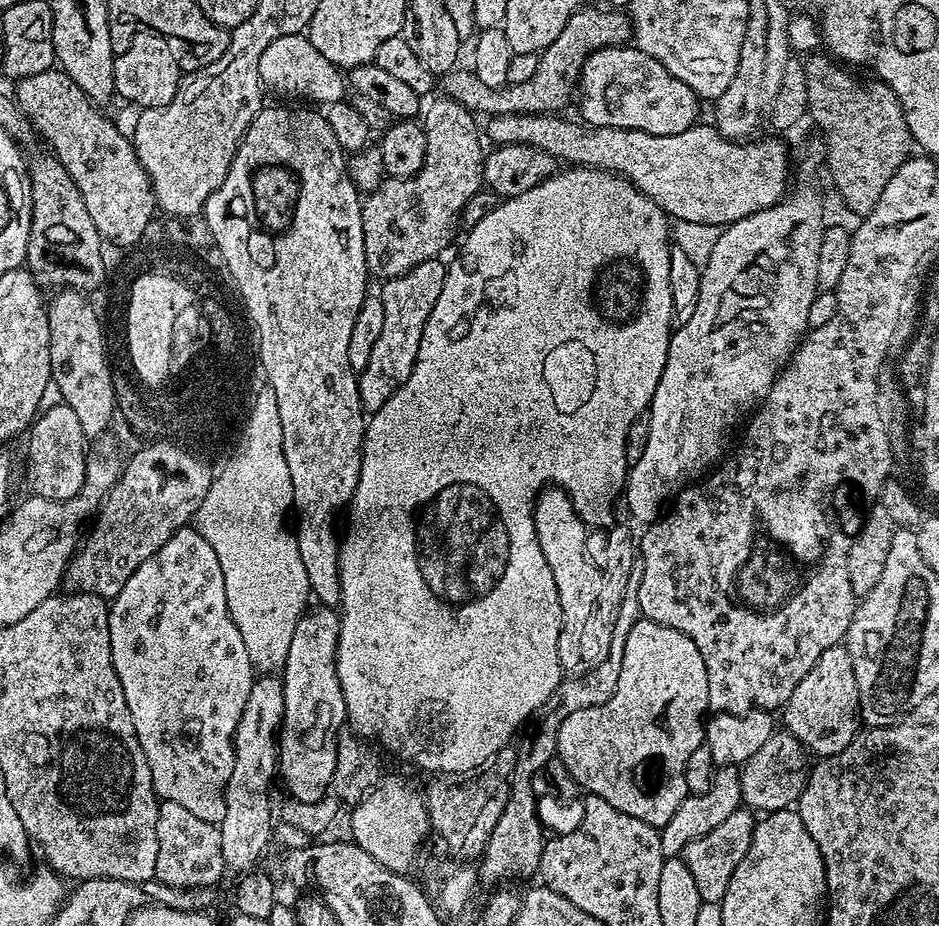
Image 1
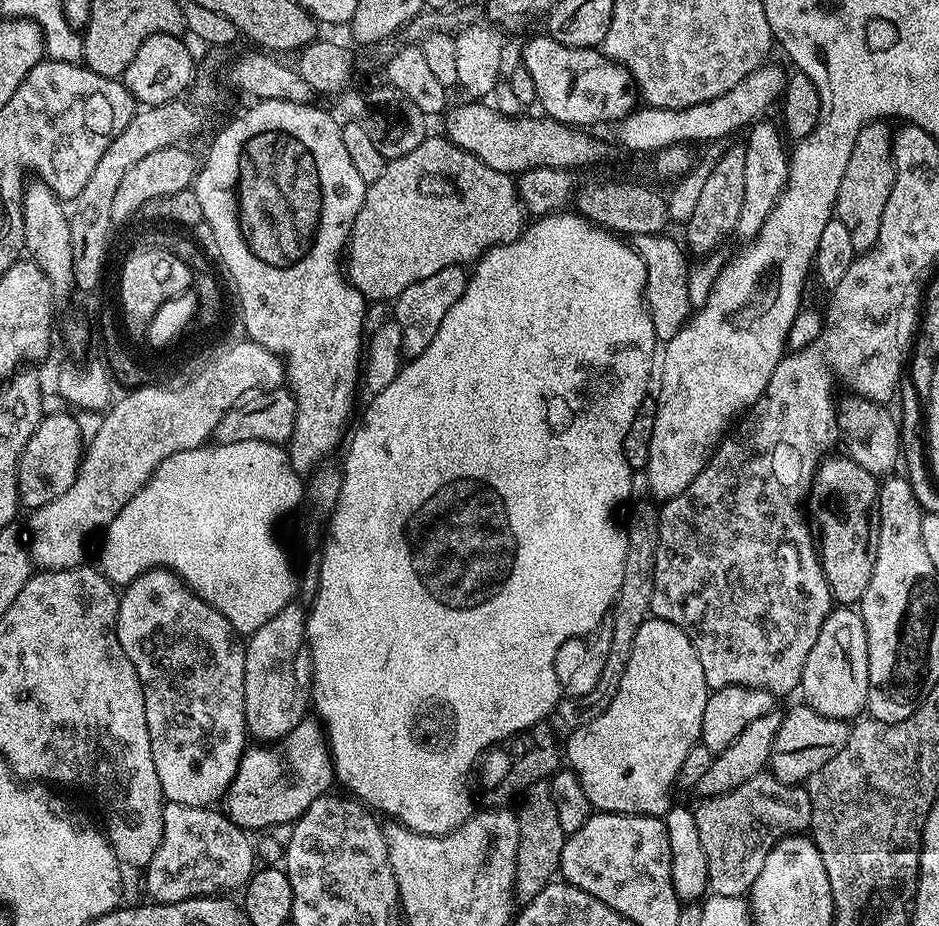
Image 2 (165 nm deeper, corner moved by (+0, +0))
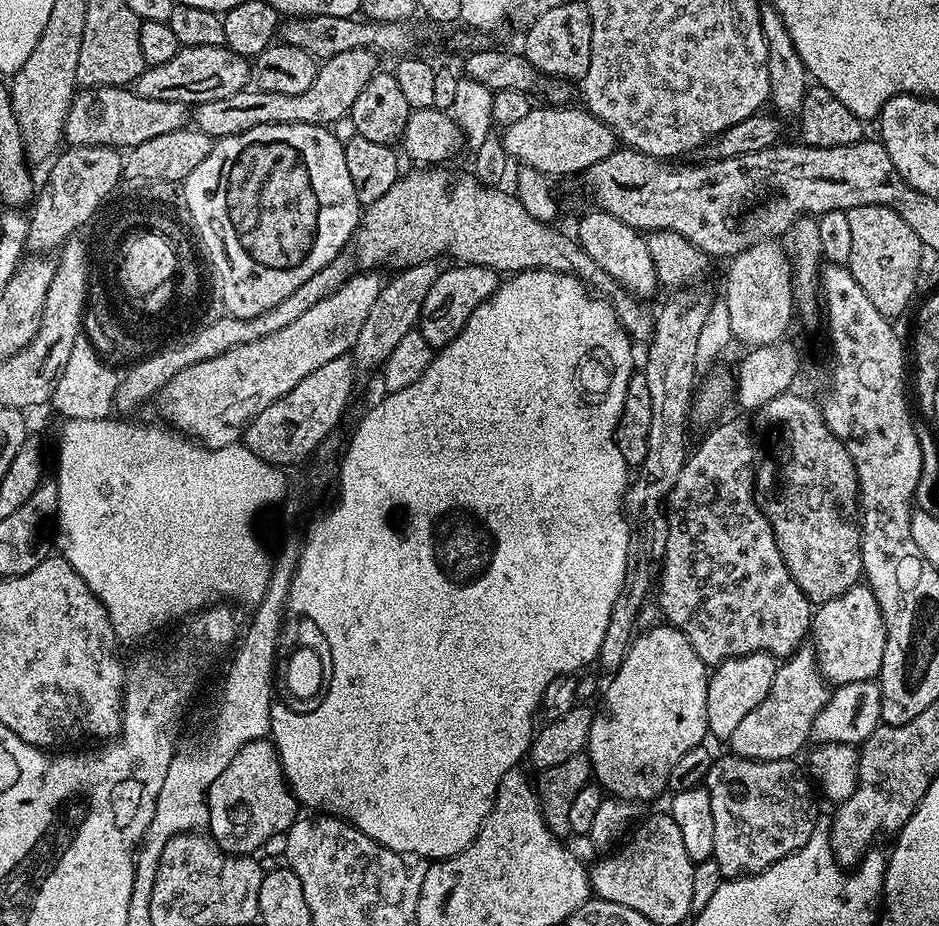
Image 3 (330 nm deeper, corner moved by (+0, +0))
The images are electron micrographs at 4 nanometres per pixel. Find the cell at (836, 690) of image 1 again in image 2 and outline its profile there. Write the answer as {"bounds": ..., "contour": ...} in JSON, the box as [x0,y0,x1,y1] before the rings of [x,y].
{"bounds":[799,606,869,721],"contour":[[[852,606],[833,607],[826,622],[822,622],[822,630],[818,630],[818,642],[814,642],[802,670],[799,691],[804,692],[803,703],[831,720],[851,721],[865,711],[869,678],[866,626],[859,611]]]}

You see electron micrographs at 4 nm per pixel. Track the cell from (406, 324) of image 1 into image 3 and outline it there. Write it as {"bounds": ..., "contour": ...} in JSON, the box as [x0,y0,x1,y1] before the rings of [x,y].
{"bounds":[418,263,501,350],"contour":[[[457,263],[456,268],[445,267],[441,271],[438,282],[430,286],[430,294],[426,294],[426,302],[420,311],[418,330],[426,342],[430,342],[433,350],[444,348],[461,332],[474,310],[482,306],[497,288],[500,287],[501,277],[492,269],[477,264]]]}

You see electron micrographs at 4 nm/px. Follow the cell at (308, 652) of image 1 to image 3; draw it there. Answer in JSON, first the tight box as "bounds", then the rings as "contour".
{"bounds":[208,739,300,855],"contour":[[[269,739],[241,747],[220,776],[208,788],[209,835],[224,853],[253,855],[272,836],[287,832],[299,817],[300,804],[287,786],[280,756]]]}

